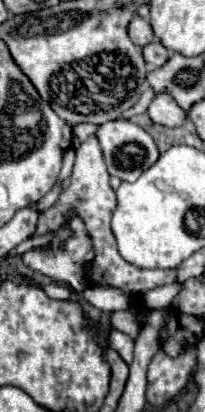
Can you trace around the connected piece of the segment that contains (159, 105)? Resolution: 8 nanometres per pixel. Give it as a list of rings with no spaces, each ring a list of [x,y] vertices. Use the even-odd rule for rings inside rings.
[[[162,92],[162,94],[156,94],[152,104],[148,106],[148,116],[152,122],[156,124],[162,124],[162,126],[168,126],[168,128],[176,128],[176,126],[182,126],[184,120],[186,120],[186,112],[176,104],[176,100]]]

